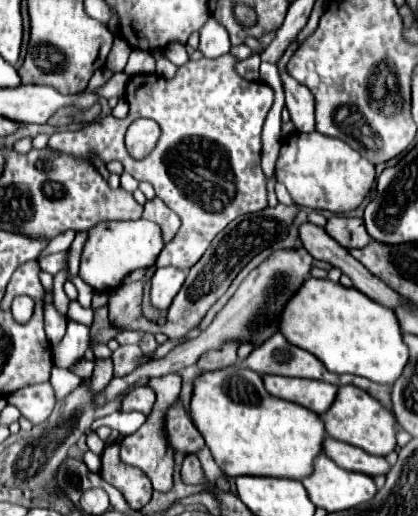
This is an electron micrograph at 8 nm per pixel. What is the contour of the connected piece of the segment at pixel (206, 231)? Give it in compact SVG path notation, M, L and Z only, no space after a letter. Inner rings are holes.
M220 56L218 60L202 58L198 62L190 60L178 68L172 80L166 80L158 74L138 74L128 80L126 86L126 100L130 104L130 112L126 118L106 116L78 132L58 132L52 134L48 140L48 148L70 154L80 160L90 160L96 154L102 162L118 160L124 166L124 172L132 174L138 182L150 182L156 190L156 196L166 202L182 220L182 228L174 236L170 244L164 246L160 252L156 266L174 266L188 270L192 268L214 236L222 232L234 218L250 212L258 212L268 206L266 202L266 180L260 170L260 132L264 118L272 106L274 92L264 82L250 82L240 78L234 72L236 60L232 56ZM136 118L152 118L160 124L162 136L156 144L156 150L144 160L144 164L132 164L130 154L124 154L124 132Z

